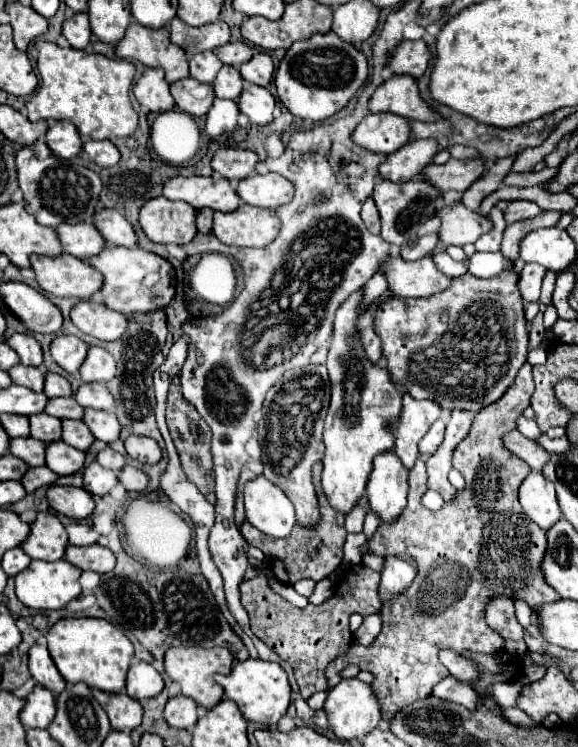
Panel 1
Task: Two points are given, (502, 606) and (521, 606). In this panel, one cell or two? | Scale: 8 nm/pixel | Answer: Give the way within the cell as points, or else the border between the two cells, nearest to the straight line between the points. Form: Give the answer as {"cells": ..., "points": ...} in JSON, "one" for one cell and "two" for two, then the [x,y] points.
{"cells":"two","points":[[514,600],[517,619],[524,628]]}

